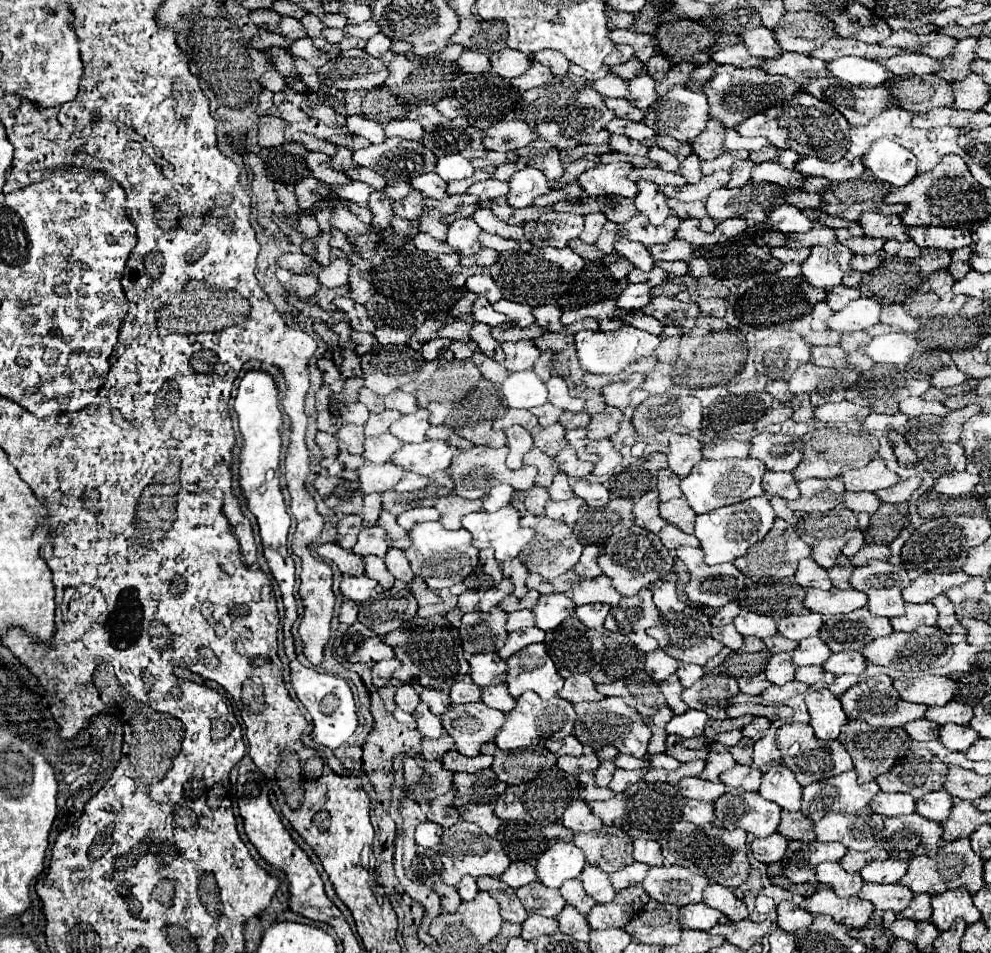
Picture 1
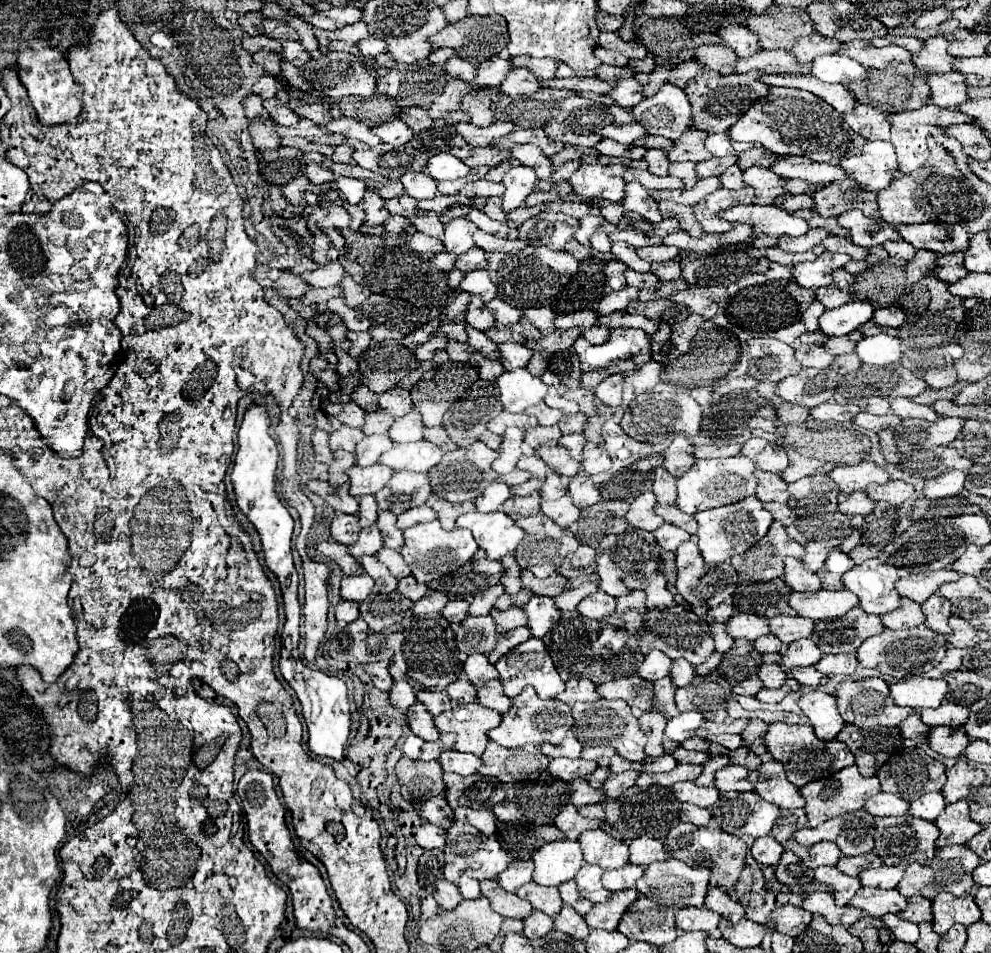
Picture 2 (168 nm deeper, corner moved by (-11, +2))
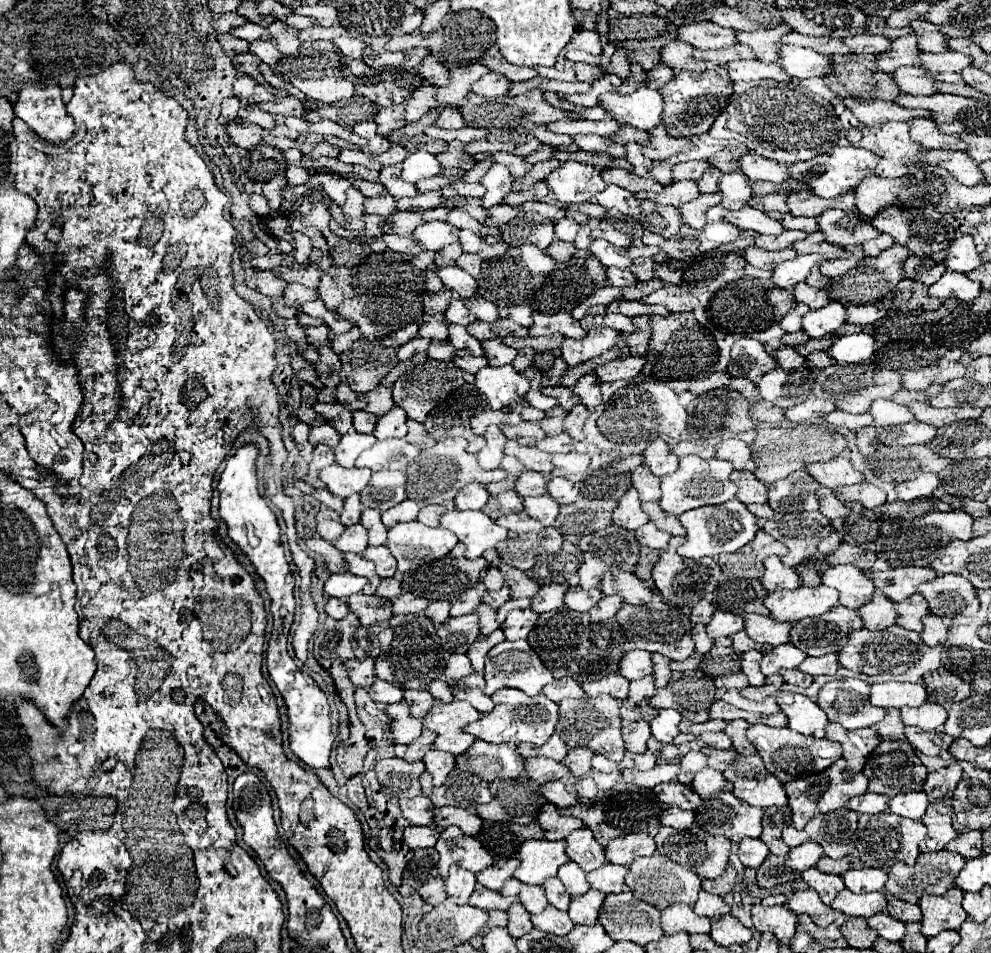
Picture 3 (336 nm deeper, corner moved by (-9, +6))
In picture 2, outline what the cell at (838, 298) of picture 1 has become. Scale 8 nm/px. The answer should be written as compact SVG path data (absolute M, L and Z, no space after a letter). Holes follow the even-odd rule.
M832 284L832 286L828 286L828 288L818 288L818 290L816 290L816 300L822 302L822 304L830 310L830 308L842 306L844 302L850 302L850 300L852 300L852 294L842 292L838 286Z

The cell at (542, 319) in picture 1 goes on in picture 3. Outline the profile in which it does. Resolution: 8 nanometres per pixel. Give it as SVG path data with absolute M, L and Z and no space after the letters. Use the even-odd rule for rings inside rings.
M510 306L506 312L504 312L506 318L510 318L512 322L520 324L520 326L530 326L532 324L532 310L528 306Z

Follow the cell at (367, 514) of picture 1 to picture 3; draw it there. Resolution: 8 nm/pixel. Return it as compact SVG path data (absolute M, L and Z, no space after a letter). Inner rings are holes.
M358 494L346 496L346 498L344 498L344 510L342 510L342 514L340 514L340 522L342 522L344 526L358 524L360 514L362 514L362 510L360 510L360 496L358 496Z

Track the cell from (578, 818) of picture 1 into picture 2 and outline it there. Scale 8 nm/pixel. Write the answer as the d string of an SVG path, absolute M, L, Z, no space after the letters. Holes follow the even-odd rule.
M566 804L564 810L556 816L554 826L558 826L568 840L578 840L578 836L586 830L602 828L602 820L598 818L586 818L578 814L578 808L574 804Z

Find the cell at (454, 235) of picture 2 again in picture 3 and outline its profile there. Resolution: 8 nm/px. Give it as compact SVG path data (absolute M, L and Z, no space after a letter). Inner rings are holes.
M424 222L412 232L414 244L426 248L426 250L440 250L442 246L448 246L452 242L458 242L458 228L446 224L446 222Z

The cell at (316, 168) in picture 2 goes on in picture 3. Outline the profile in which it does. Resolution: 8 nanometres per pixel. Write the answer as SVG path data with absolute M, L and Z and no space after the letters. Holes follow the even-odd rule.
M288 166L284 176L286 176L286 180L288 180L288 184L290 184L290 186L306 184L306 182L308 182L308 178L310 178L308 170L304 170L304 168L300 168L300 166Z

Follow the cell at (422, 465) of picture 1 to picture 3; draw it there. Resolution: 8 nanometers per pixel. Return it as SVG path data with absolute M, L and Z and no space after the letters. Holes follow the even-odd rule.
M390 438L364 450L356 458L354 466L370 470L406 470L406 464L418 458L418 452L420 448L406 442L404 438Z

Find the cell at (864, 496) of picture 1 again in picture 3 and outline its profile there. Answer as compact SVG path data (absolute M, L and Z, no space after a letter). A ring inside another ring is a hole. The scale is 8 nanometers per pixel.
M820 486L820 492L818 492L818 502L820 502L820 512L828 518L828 520L834 520L838 516L848 516L848 508L832 494L832 490Z

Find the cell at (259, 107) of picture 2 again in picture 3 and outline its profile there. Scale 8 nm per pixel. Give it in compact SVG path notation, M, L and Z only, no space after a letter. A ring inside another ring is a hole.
M230 96L230 98L222 100L222 112L220 112L218 122L220 124L228 124L228 122L236 120L238 118L238 110L240 110L240 100L238 98Z

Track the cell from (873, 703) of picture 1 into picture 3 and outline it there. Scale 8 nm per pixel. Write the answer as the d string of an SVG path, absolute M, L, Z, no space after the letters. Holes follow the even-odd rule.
M840 678L824 684L818 692L818 706L826 712L828 722L838 722L846 730L858 730L880 722L884 708L874 708L868 700L870 684L858 678Z

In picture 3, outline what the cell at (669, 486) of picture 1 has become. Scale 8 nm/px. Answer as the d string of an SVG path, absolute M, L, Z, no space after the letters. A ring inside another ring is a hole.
M642 464L632 472L632 486L638 490L642 502L658 502L660 488L658 488L658 478L650 474L650 470Z

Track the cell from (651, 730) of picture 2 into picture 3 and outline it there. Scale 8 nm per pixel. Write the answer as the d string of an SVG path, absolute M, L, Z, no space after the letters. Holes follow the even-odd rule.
M628 722L622 726L624 748L628 752L640 754L646 752L646 740L650 738L650 724L648 722Z

